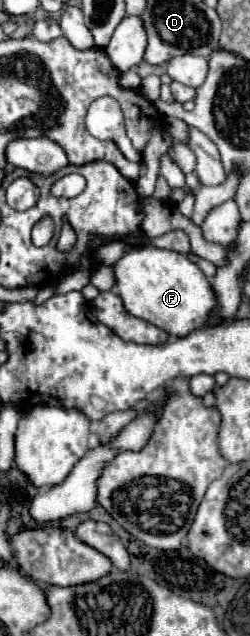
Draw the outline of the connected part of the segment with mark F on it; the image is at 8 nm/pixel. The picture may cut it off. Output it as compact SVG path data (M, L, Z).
M153 245L129 251L115 263L115 275L115 289L121 295L125 309L169 335L187 335L187 331L203 327L207 315L211 315L211 307L215 307L215 291L211 291L209 279L187 255L175 251Z

